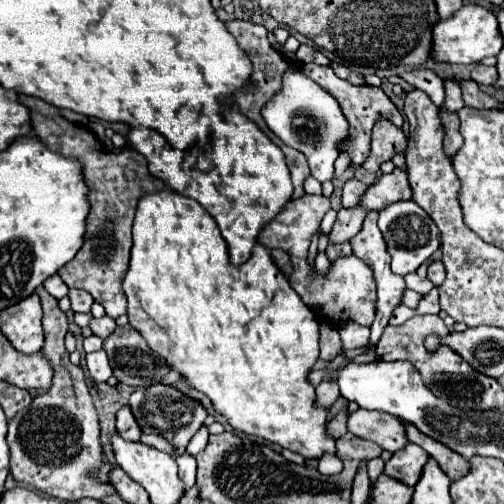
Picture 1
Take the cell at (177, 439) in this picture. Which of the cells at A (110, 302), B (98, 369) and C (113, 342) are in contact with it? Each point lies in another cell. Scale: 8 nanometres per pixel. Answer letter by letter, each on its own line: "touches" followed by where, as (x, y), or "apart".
A: apart
B: apart
C: touches (146, 386)

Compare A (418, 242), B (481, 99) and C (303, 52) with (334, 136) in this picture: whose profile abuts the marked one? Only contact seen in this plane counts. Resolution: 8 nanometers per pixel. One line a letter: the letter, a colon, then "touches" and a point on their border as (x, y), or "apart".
A: apart
B: apart
C: touches (297, 58)

